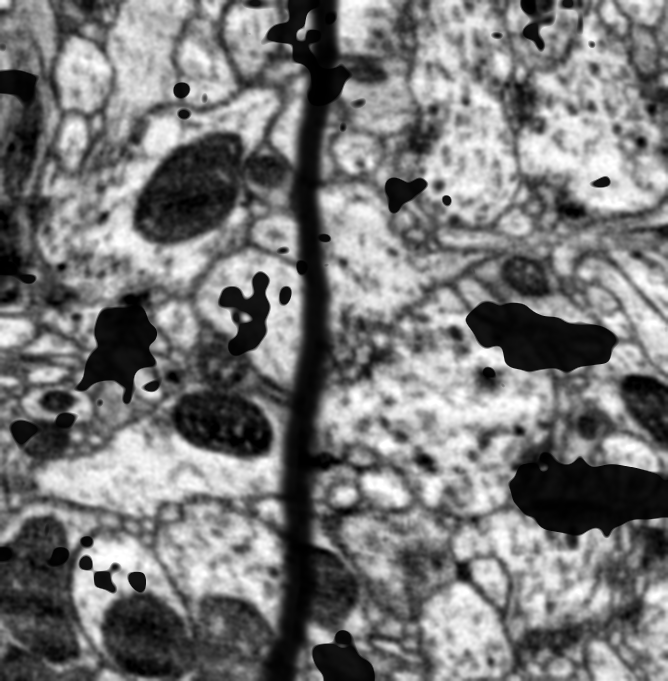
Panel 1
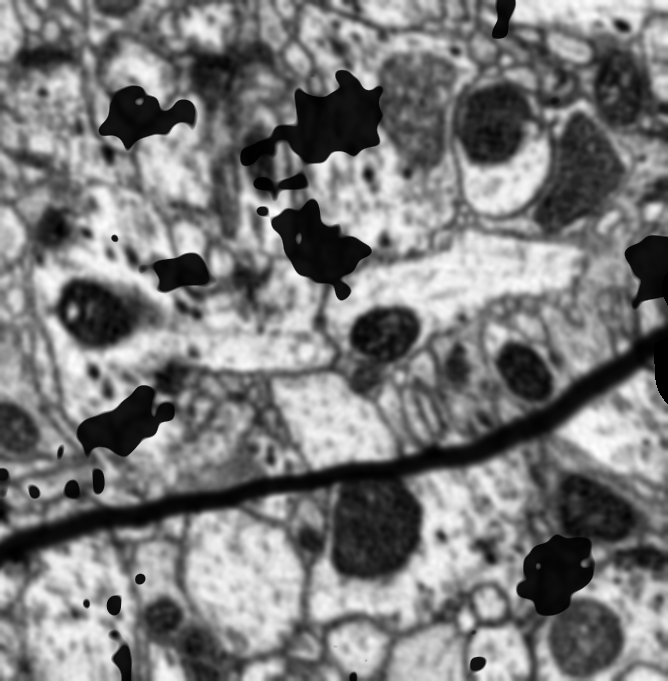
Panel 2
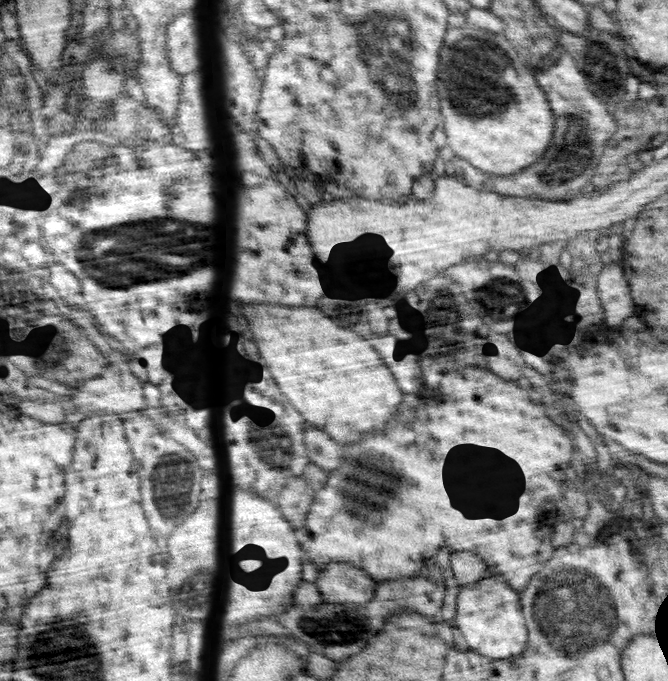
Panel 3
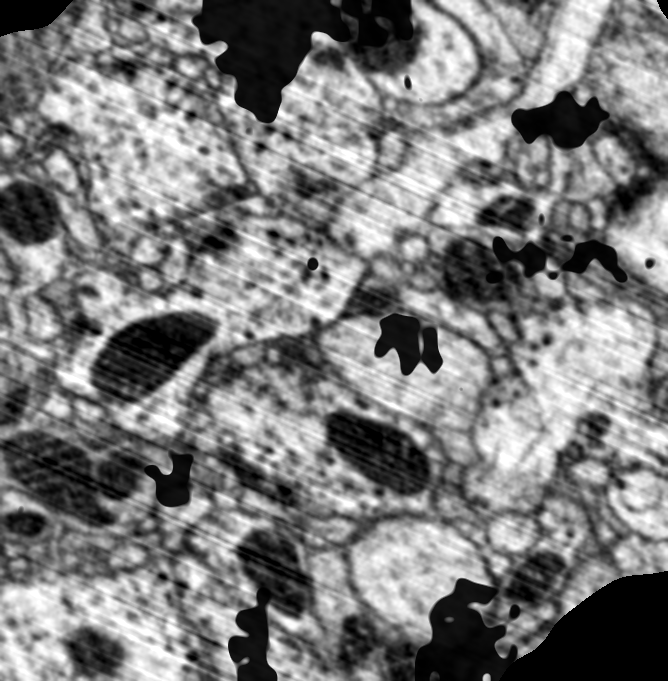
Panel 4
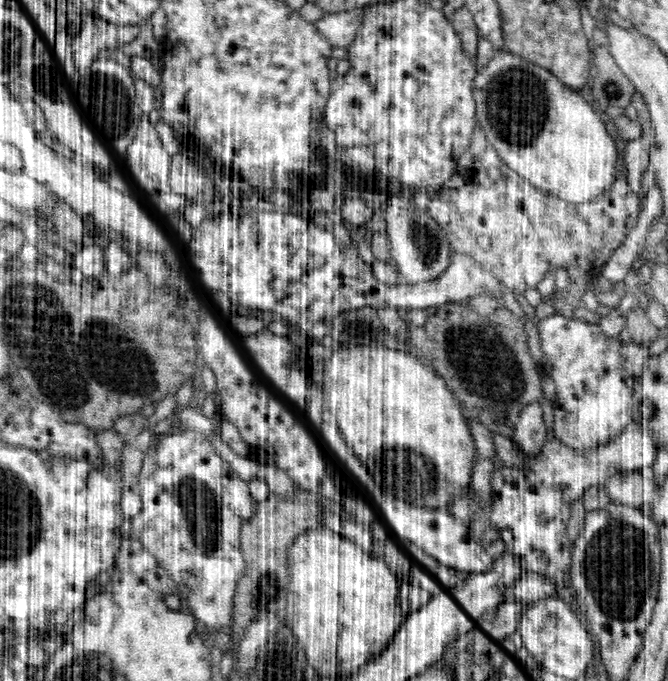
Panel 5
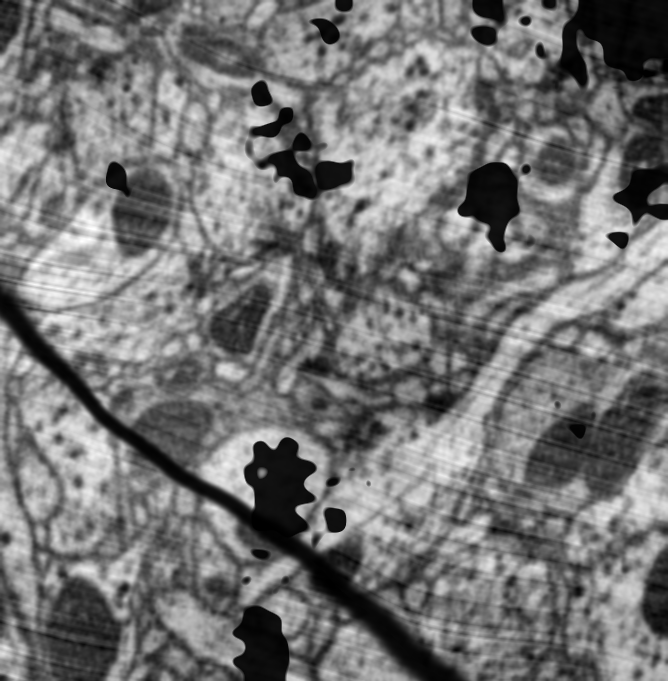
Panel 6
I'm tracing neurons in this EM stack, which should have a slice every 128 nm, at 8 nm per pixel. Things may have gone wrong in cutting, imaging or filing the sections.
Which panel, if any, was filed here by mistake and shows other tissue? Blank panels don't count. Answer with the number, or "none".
none

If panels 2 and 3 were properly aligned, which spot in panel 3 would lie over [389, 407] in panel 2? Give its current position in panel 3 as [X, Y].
[380, 349]

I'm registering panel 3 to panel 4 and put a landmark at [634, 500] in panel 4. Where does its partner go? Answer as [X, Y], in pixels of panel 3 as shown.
[482, 607]

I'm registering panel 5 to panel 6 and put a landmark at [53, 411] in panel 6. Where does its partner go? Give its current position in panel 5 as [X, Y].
[623, 372]

